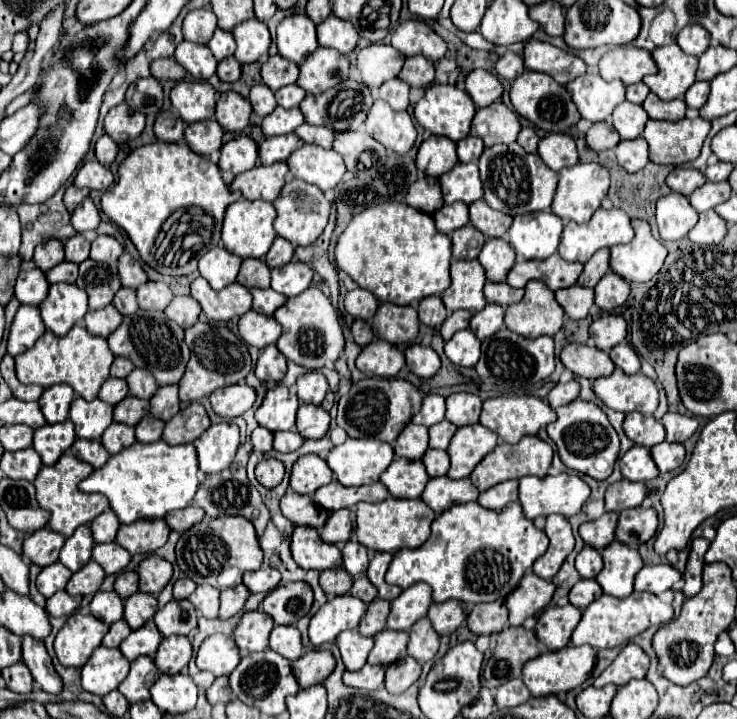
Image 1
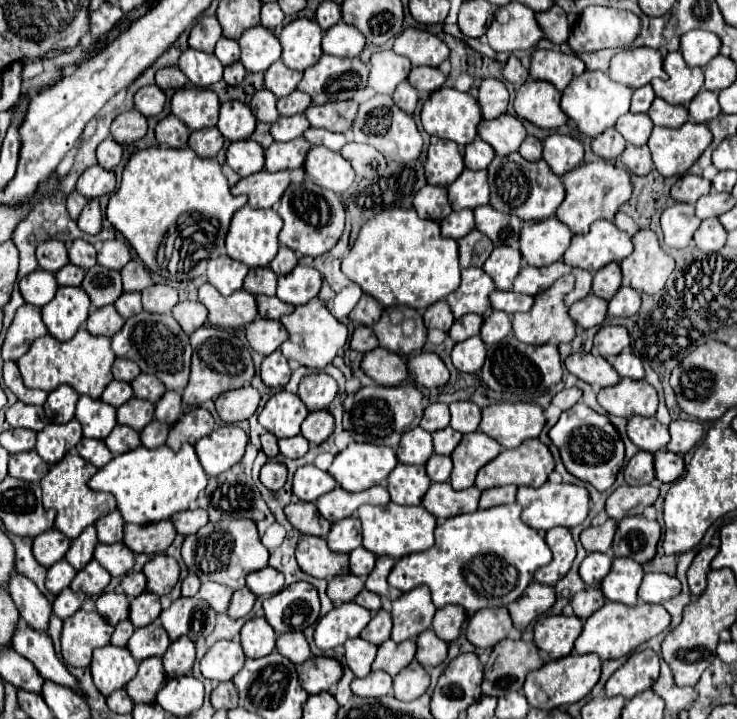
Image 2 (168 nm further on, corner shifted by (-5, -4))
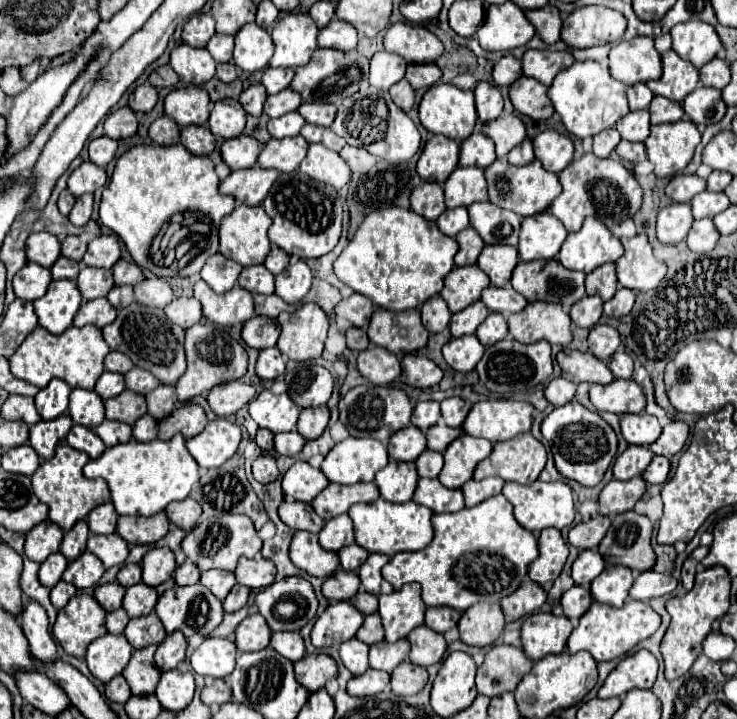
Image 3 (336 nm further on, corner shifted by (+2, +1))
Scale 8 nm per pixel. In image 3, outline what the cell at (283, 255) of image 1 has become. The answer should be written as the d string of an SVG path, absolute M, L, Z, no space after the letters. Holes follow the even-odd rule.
M272 246L272 250L268 252L268 256L264 260L264 266L276 276L288 266L288 260L290 260L290 256L284 250L280 250L278 246Z

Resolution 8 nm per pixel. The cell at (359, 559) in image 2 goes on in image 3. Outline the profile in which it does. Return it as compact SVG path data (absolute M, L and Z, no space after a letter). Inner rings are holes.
M352 544L352 546L346 546L338 552L340 556L340 564L344 570L348 572L356 572L368 558L368 552L364 548L360 548L358 544Z

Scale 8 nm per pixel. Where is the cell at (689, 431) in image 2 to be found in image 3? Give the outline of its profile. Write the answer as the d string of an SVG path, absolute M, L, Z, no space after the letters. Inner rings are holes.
M672 422L672 424L664 426L660 438L654 444L650 444L648 448L654 454L672 458L674 454L678 454L684 448L686 440L688 440L688 426L684 422Z

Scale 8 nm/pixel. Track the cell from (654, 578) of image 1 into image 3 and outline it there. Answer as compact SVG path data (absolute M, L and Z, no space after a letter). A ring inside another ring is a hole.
M654 570L642 572L632 588L630 588L630 598L632 600L640 600L640 602L648 602L650 598L656 596L666 596L676 588L676 578L670 574L658 574Z

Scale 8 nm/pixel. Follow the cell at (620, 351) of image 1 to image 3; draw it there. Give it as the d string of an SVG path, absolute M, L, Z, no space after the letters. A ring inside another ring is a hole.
M618 350L610 362L608 362L608 368L612 370L614 378L632 378L632 358L624 352L624 350Z

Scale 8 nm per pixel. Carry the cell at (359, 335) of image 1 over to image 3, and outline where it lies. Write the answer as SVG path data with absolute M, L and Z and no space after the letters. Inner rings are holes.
M348 328L346 330L346 342L348 342L348 348L354 350L354 352L362 352L370 346L366 332L360 330L360 328Z

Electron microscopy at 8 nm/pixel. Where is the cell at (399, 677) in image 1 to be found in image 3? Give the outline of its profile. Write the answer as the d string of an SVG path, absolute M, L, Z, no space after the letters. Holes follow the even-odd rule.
M410 660L396 666L392 672L392 692L398 696L418 694L428 682L428 672L422 666L412 664Z

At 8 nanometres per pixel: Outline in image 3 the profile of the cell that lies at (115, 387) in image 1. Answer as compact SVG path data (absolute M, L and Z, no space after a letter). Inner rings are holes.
M104 372L100 378L98 378L98 382L96 382L96 392L100 394L100 398L104 398L104 400L110 400L110 398L114 398L114 396L118 396L122 390L124 390L126 386L124 386L124 376L122 374L116 374L116 372Z

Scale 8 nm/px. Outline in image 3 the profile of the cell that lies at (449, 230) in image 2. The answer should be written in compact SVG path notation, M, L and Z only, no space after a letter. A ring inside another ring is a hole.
M452 208L446 210L438 220L436 220L438 228L442 230L442 234L446 236L456 236L460 230L464 230L468 226L468 212L466 208Z

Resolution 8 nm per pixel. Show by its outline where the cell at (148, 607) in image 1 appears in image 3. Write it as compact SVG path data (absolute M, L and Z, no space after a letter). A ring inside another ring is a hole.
M138 582L136 586L126 588L126 596L124 596L124 610L128 612L130 618L138 618L138 616L146 616L154 610L158 600L158 592L152 586L146 586L144 582Z

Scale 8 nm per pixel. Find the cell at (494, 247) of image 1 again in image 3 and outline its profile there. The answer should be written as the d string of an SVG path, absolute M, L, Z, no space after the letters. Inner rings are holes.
M506 244L484 246L478 258L478 266L488 274L492 286L508 286L516 264L518 264L518 250Z

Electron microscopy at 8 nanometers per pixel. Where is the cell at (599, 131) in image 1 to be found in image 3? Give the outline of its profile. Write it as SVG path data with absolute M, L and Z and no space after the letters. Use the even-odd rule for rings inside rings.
M610 128L610 130L602 130L600 134L594 136L594 154L598 158L608 158L612 154L612 150L618 146L620 142L620 134L616 128Z

